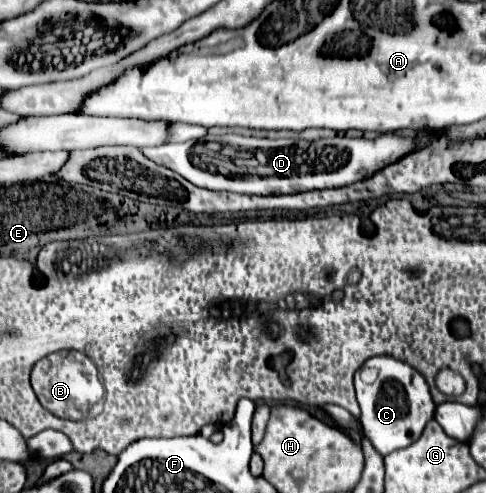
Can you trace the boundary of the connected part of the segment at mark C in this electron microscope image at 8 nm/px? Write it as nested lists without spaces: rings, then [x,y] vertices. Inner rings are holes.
[[[377,356],[369,358],[363,368],[355,374],[355,390],[357,390],[357,402],[361,406],[361,424],[363,434],[371,440],[373,448],[387,456],[399,448],[405,448],[415,442],[417,436],[421,436],[425,424],[433,418],[435,404],[429,394],[429,386],[425,378],[415,372],[409,364],[395,360],[391,356]],[[363,368],[375,368],[377,378],[373,382],[365,382],[361,378]]]

